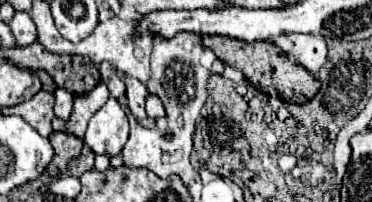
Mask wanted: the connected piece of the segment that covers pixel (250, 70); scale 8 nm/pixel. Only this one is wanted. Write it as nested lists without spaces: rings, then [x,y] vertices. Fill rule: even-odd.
[[[204,35],[202,45],[212,49],[222,63],[226,63],[226,65],[234,67],[236,71],[244,73],[244,77],[254,87],[258,87],[262,93],[268,93],[272,97],[280,97],[282,101],[306,103],[320,89],[320,83],[312,77],[312,73],[306,67],[302,67],[298,63],[290,63],[288,57],[270,41],[246,43],[246,41],[230,39],[230,37],[222,37],[222,35]]]

